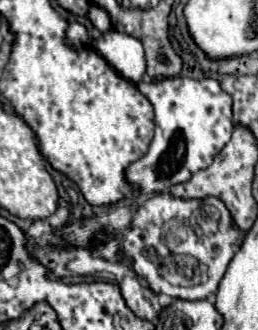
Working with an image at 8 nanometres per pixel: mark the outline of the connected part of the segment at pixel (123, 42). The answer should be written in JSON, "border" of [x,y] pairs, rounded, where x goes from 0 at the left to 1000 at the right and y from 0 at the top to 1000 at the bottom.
{"border":[[[422,91],[384,121],[368,121],[368,145],[477,236],[508,248],[554,242],[562,164],[539,121],[523,121],[516,109]]]}

